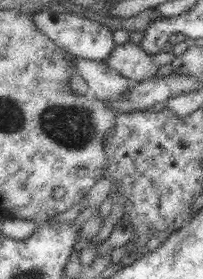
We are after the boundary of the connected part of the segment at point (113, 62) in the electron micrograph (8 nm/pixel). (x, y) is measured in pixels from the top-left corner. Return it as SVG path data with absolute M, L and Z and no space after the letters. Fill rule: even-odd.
M138 38L120 44L105 62L124 77L143 82L156 78L160 65L154 63L154 53L148 53Z

